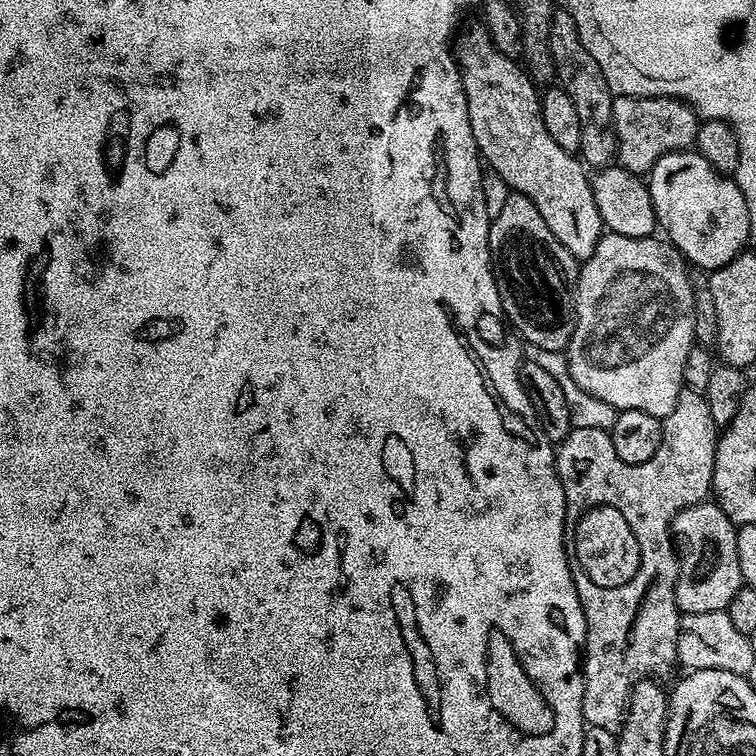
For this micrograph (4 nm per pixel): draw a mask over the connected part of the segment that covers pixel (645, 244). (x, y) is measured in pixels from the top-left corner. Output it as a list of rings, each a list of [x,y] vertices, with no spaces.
[[[608,232],[600,237],[594,254],[579,265],[574,291],[576,293],[576,311],[572,325],[572,337],[566,349],[570,374],[582,390],[586,390],[594,398],[602,402],[610,402],[617,410],[629,408],[630,410],[642,410],[646,414],[654,414],[661,418],[668,416],[670,410],[674,410],[676,399],[679,398],[682,389],[685,387],[683,380],[683,367],[686,363],[687,354],[693,345],[696,344],[694,334],[694,294],[692,293],[692,278],[689,265],[686,263],[680,252],[667,239],[656,240],[655,235],[646,238],[626,238],[622,234]]]

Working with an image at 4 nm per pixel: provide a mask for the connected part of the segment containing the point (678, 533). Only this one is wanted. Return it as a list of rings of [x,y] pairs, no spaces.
[[[715,502],[695,504],[672,519],[672,543],[680,557],[676,605],[681,613],[723,612],[742,586],[738,570],[737,525]]]

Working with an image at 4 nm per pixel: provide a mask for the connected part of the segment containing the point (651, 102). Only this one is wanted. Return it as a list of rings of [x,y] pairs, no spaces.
[[[618,96],[614,99],[616,160],[619,167],[637,174],[647,174],[660,158],[671,152],[691,149],[701,121],[696,111],[671,96]]]

